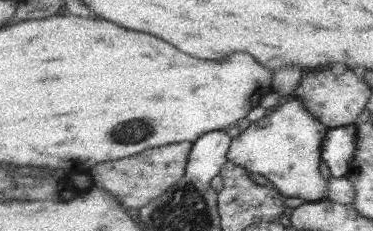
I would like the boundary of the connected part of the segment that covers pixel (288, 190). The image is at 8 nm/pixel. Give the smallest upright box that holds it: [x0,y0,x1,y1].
[229,98,330,202]

